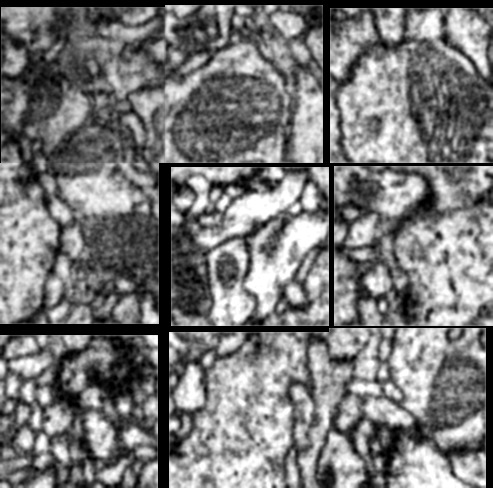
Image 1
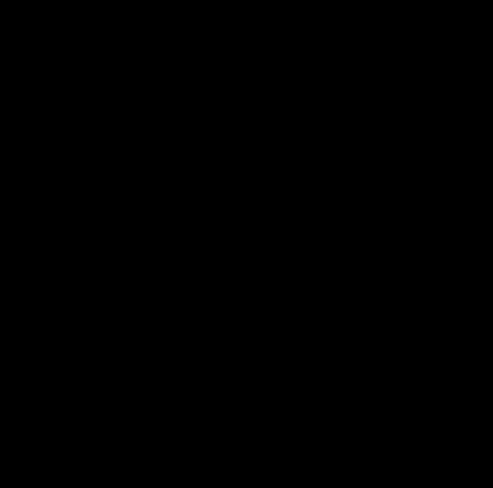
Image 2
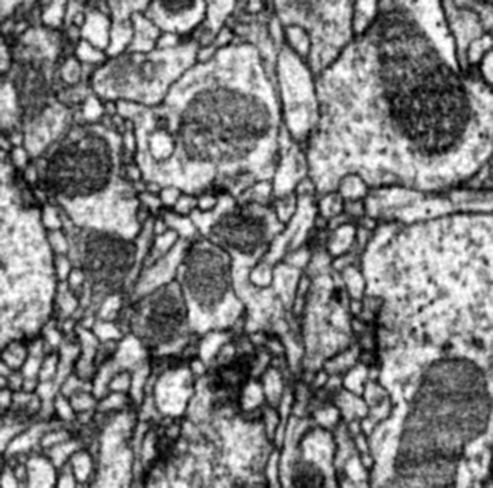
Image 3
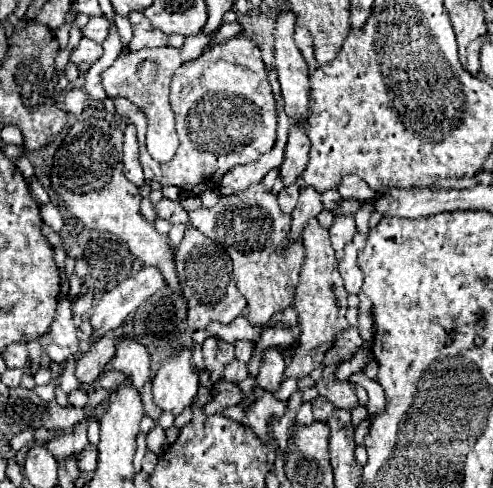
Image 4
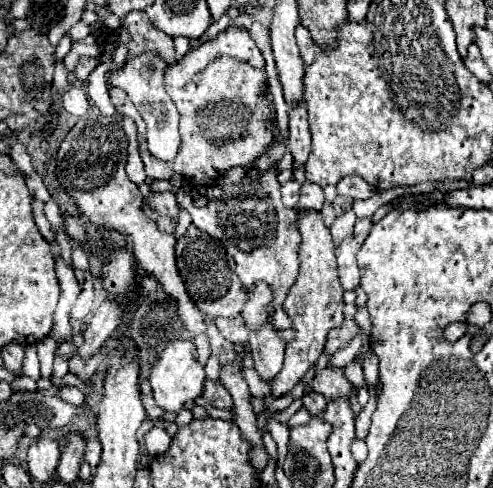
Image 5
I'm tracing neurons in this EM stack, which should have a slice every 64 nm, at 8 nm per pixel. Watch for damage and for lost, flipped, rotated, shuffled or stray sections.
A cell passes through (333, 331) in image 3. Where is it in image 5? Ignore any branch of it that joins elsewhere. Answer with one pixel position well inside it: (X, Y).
(316, 302)

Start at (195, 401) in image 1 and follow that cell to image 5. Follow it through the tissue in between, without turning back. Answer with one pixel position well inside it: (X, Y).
(178, 378)

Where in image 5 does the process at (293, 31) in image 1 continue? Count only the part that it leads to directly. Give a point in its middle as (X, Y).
(307, 47)

